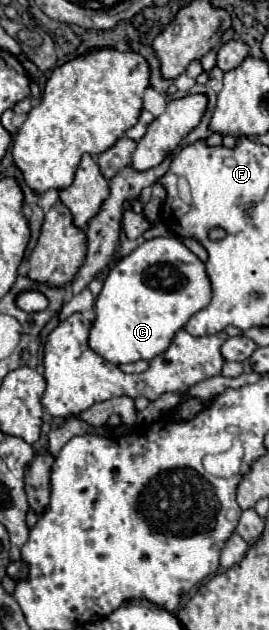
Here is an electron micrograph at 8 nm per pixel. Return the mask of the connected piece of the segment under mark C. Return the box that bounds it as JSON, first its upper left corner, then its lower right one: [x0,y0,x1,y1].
[89,237,211,365]

